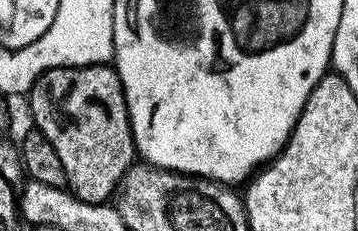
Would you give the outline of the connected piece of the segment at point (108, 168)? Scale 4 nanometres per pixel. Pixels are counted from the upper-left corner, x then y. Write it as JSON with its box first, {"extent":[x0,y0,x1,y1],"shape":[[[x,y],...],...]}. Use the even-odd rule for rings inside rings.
{"extent":[27,64,138,204],"shape":[[[102,64],[44,70],[30,88],[27,101],[32,125],[51,140],[51,148],[59,155],[69,193],[87,204],[108,203],[138,157],[116,69]]]}

